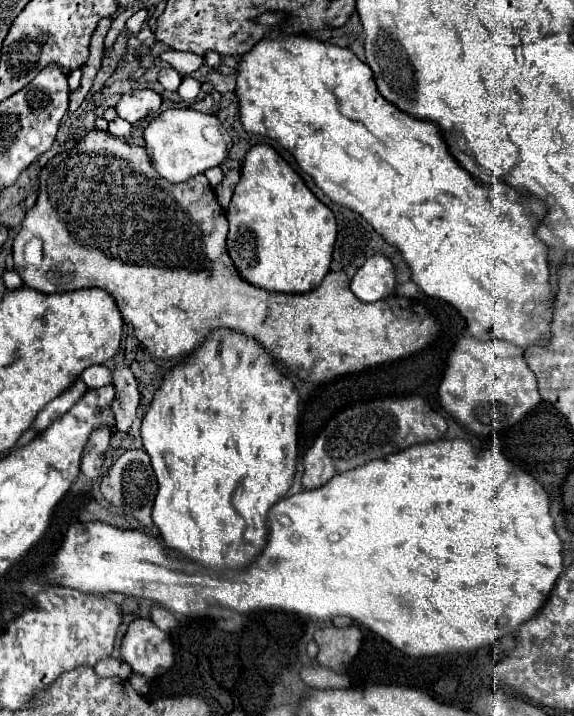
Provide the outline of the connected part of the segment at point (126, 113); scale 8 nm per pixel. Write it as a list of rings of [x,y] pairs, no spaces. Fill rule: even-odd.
[[[132,90],[126,92],[118,104],[116,104],[116,112],[120,118],[136,124],[148,116],[158,116],[160,114],[160,106],[162,106],[162,98],[160,94],[156,94],[154,90]]]

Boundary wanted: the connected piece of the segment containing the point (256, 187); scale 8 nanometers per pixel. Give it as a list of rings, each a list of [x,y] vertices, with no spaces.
[[[256,144],[248,150],[242,166],[240,182],[234,188],[232,202],[226,210],[230,222],[228,254],[236,264],[238,274],[248,284],[282,294],[304,294],[320,286],[324,276],[330,272],[332,250],[336,242],[336,218],[334,212],[322,204],[312,190],[304,184],[298,172],[268,144]]]

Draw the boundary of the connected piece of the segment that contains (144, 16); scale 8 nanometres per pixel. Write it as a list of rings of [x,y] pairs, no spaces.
[[[138,10],[136,14],[132,14],[128,20],[126,20],[126,34],[128,36],[136,36],[140,34],[140,30],[144,28],[144,22],[148,20],[148,12],[146,10]]]

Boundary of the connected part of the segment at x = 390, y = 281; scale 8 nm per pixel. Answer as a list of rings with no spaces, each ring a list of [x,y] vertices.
[[[374,254],[362,268],[358,268],[350,288],[364,302],[388,298],[396,290],[396,268],[392,260],[388,256]]]

